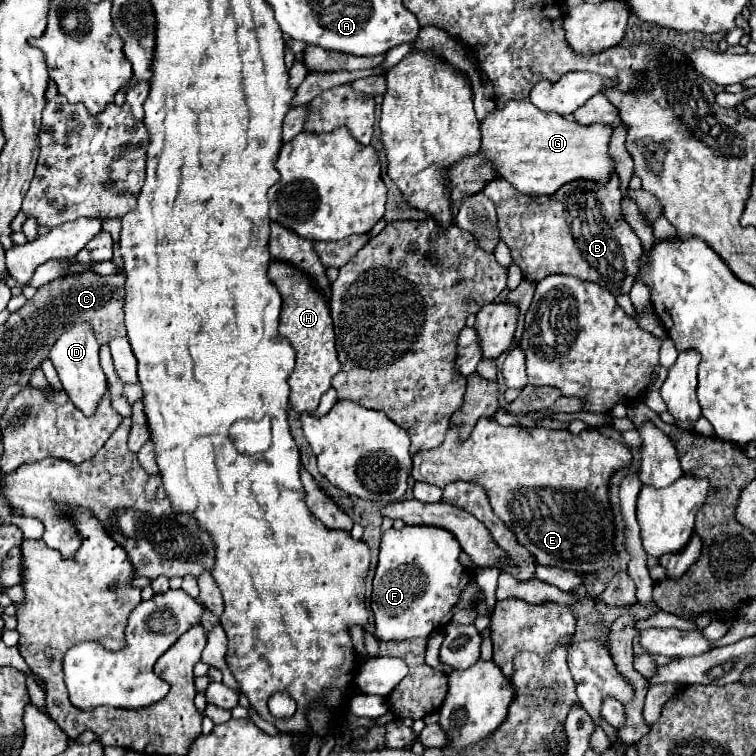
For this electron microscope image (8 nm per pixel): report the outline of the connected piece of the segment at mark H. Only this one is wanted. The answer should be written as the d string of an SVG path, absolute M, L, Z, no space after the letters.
M273 259L269 263L269 277L283 297L279 335L289 339L289 343L297 351L295 371L289 377L289 387L291 387L289 403L291 403L291 409L297 413L303 413L303 411L313 413L319 405L321 395L331 387L331 377L341 367L337 361L337 351L335 351L335 333L333 333L329 303L325 295L321 295L313 279L291 263Z

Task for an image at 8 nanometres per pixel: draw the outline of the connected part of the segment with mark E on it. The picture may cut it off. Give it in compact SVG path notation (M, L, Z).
M481 417L473 427L469 439L459 439L459 427L449 425L445 441L431 451L417 451L413 455L411 475L415 481L425 481L443 489L453 481L469 481L487 491L493 513L515 533L517 541L529 549L543 565L559 565L573 571L601 571L611 565L613 555L613 519L607 501L609 477L631 463L629 449L587 427L573 435L567 429L547 427L503 427L493 417Z

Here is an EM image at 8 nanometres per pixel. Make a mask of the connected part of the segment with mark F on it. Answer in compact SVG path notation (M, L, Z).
M405 525L403 529L389 529L381 537L379 565L373 579L373 597L371 609L375 615L375 637L379 641L405 641L415 637L429 637L437 629L443 629L457 609L473 609L477 595L481 593L475 575L471 575L459 563L461 547L451 531L431 525Z

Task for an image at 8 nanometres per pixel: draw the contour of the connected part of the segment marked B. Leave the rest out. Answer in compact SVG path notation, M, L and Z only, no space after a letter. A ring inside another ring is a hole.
M611 173L605 183L577 179L577 181L565 183L553 195L527 197L527 195L517 195L517 191L513 191L513 187L509 187L509 183L505 183L503 179L493 179L483 187L483 195L495 203L497 227L499 227L501 239L509 245L511 257L521 267L527 281L537 283L545 275L563 273L563 275L573 275L581 281L593 281L603 289L611 291L613 295L621 295L621 293L629 293L631 285L635 283L643 247L639 237L633 233L633 229L621 215L623 197L621 197L619 183L621 181L617 173Z

